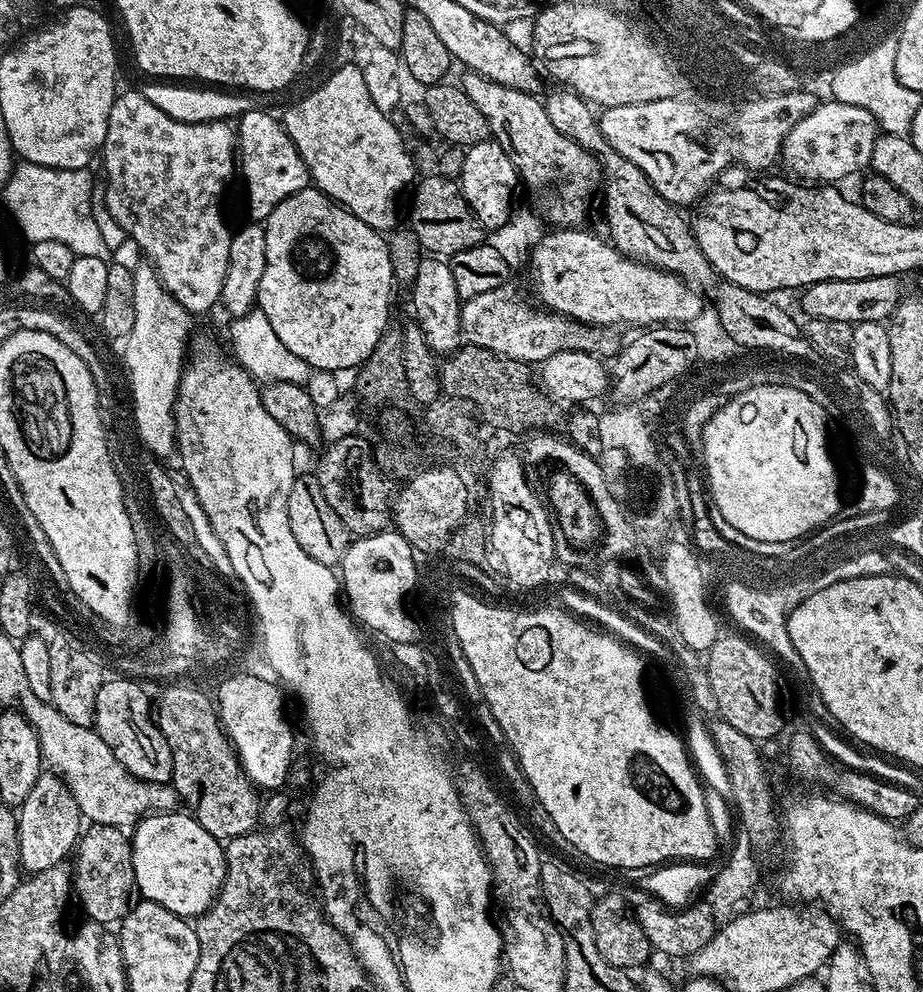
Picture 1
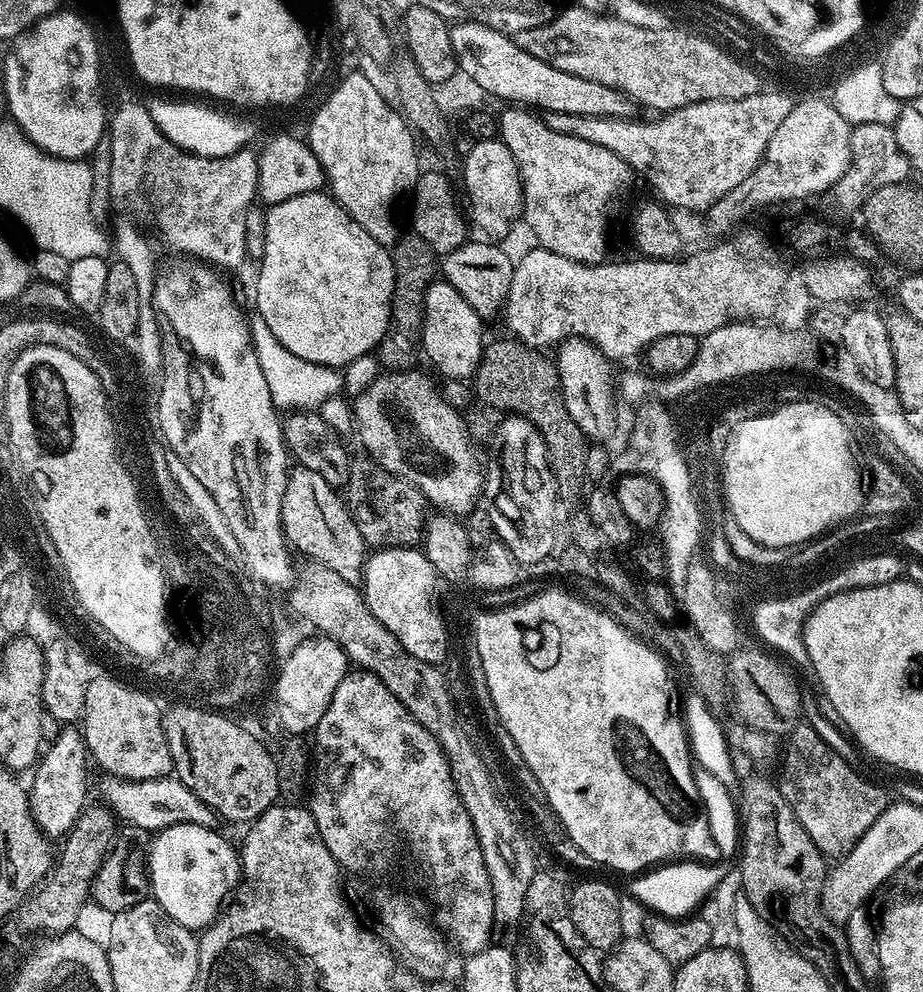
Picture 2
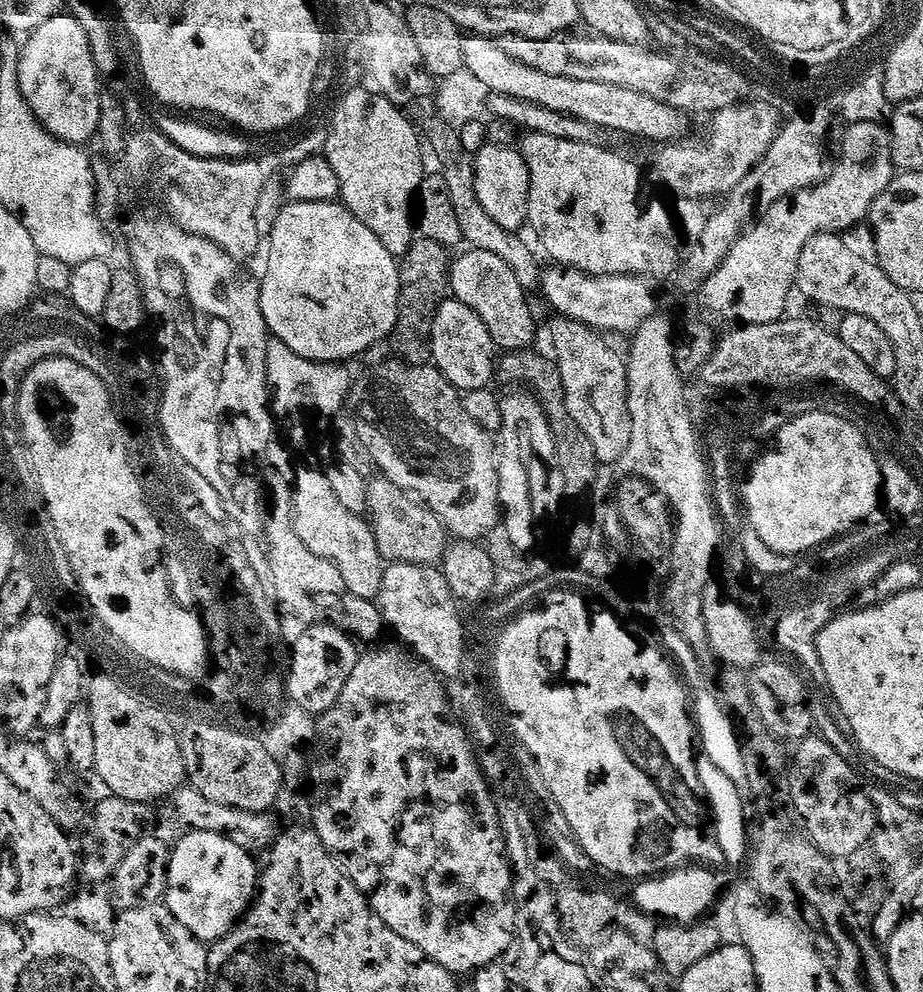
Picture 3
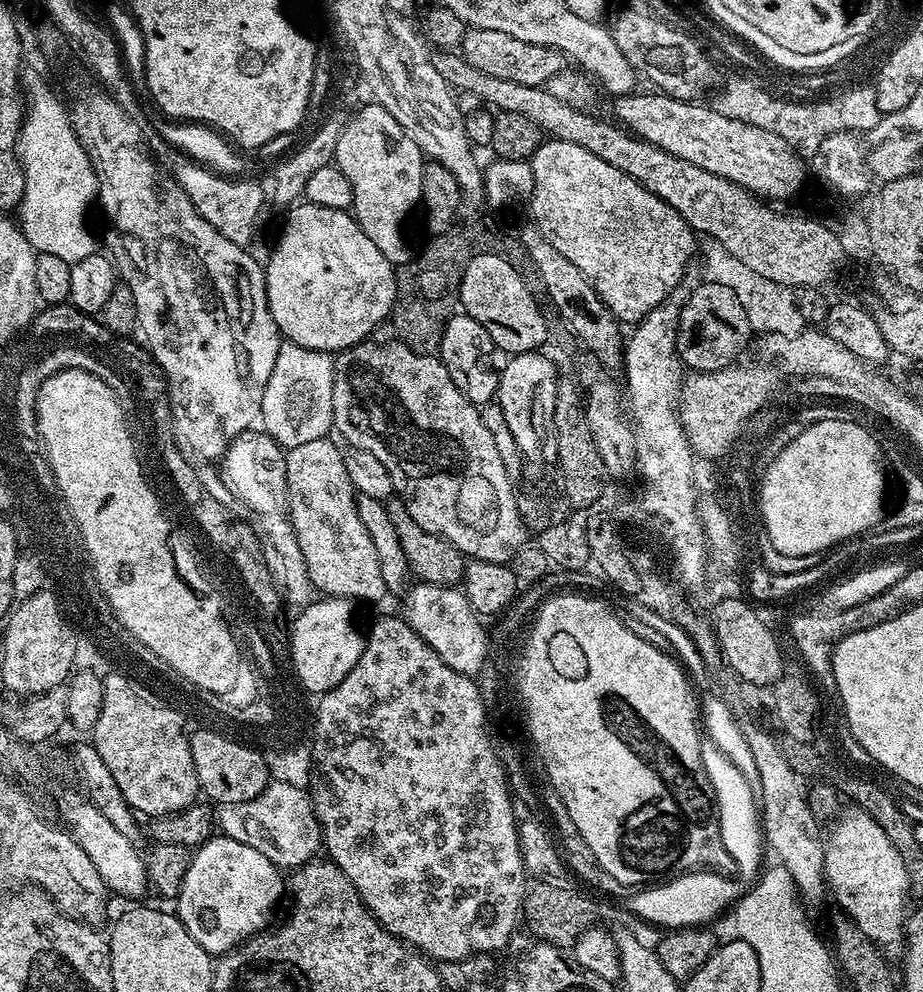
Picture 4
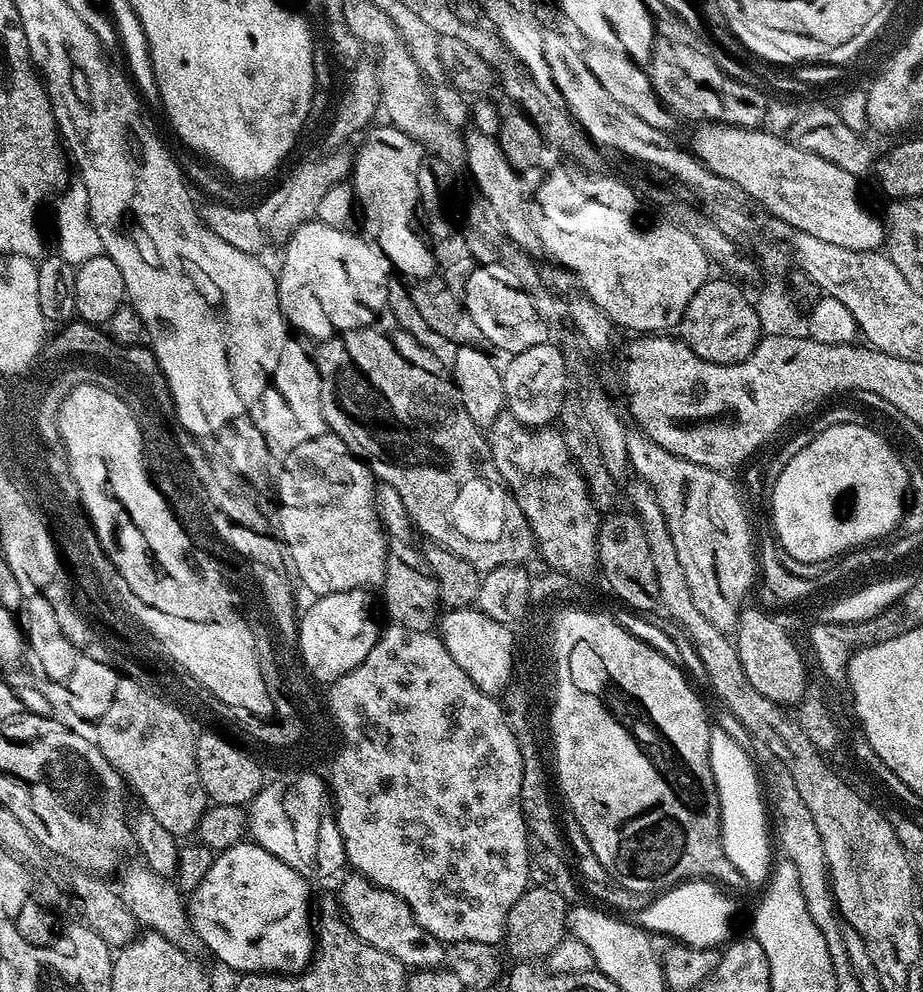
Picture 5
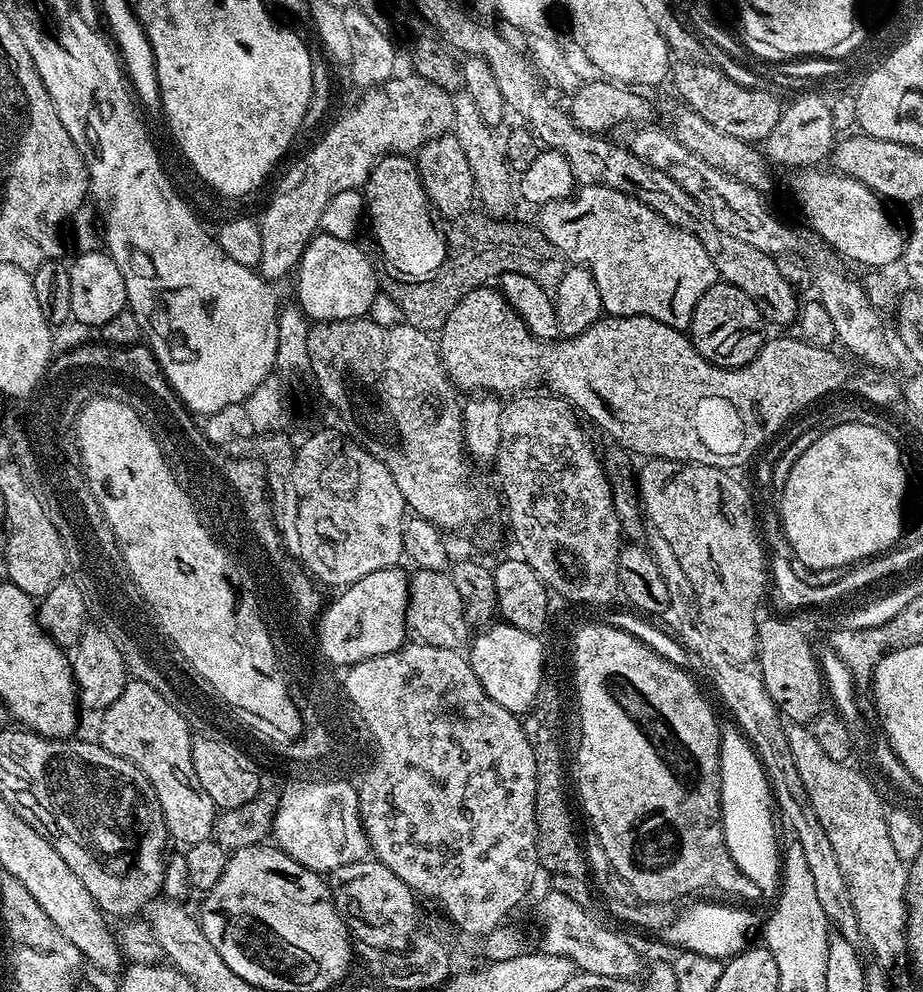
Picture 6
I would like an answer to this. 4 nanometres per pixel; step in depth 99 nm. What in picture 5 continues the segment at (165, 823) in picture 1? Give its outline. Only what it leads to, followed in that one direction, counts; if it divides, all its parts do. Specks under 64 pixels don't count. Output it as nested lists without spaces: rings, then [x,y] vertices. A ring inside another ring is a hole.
[[[251,842],[231,844],[213,859],[210,870],[187,901],[188,919],[205,949],[209,948],[236,974],[262,972],[290,976],[304,971],[312,963],[314,928],[308,925],[308,903],[312,900],[309,881],[286,862],[274,858],[262,846]]]

